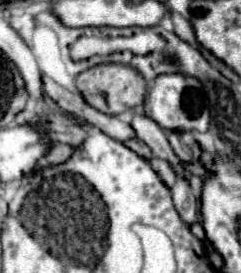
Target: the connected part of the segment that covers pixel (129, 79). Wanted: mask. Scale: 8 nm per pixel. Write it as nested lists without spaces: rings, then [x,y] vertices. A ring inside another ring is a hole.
[[[113,62],[97,64],[97,66],[81,72],[77,76],[77,88],[81,88],[81,92],[85,94],[85,100],[93,108],[97,108],[105,114],[121,114],[129,108],[141,106],[145,102],[145,94],[147,94],[147,82],[133,66],[113,64]]]

